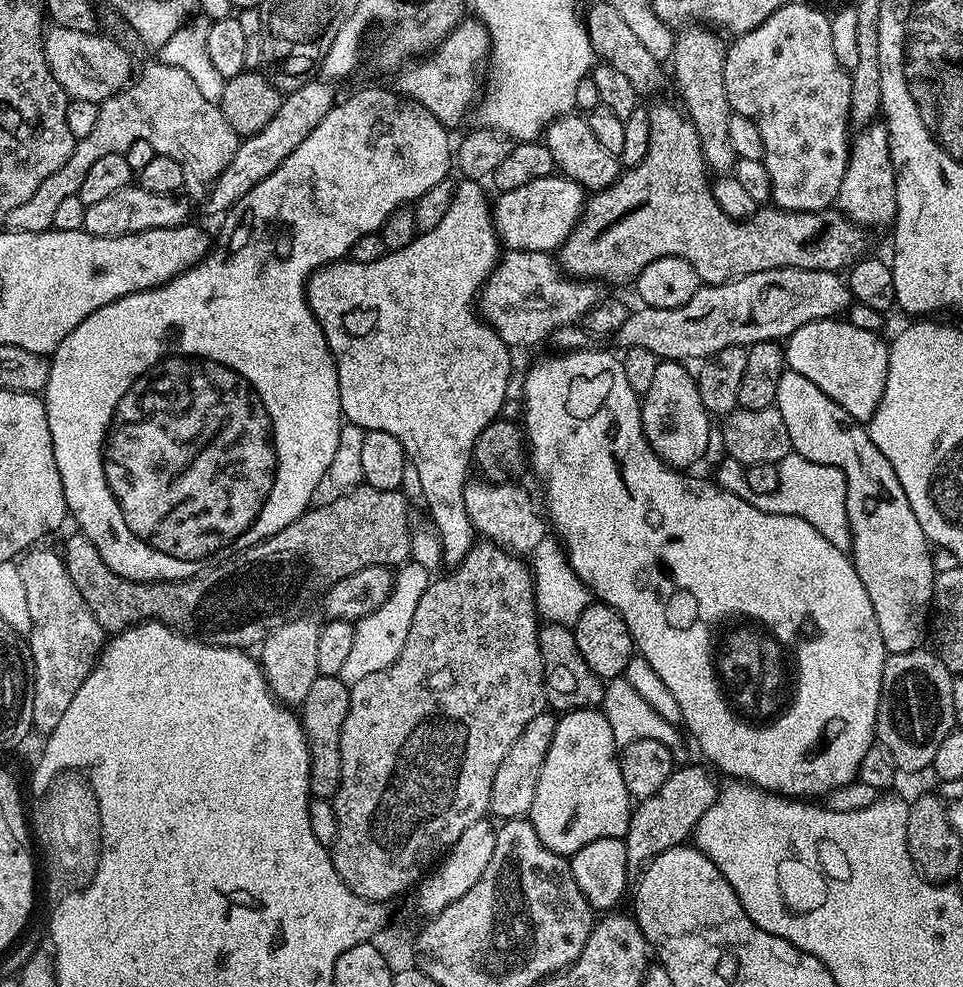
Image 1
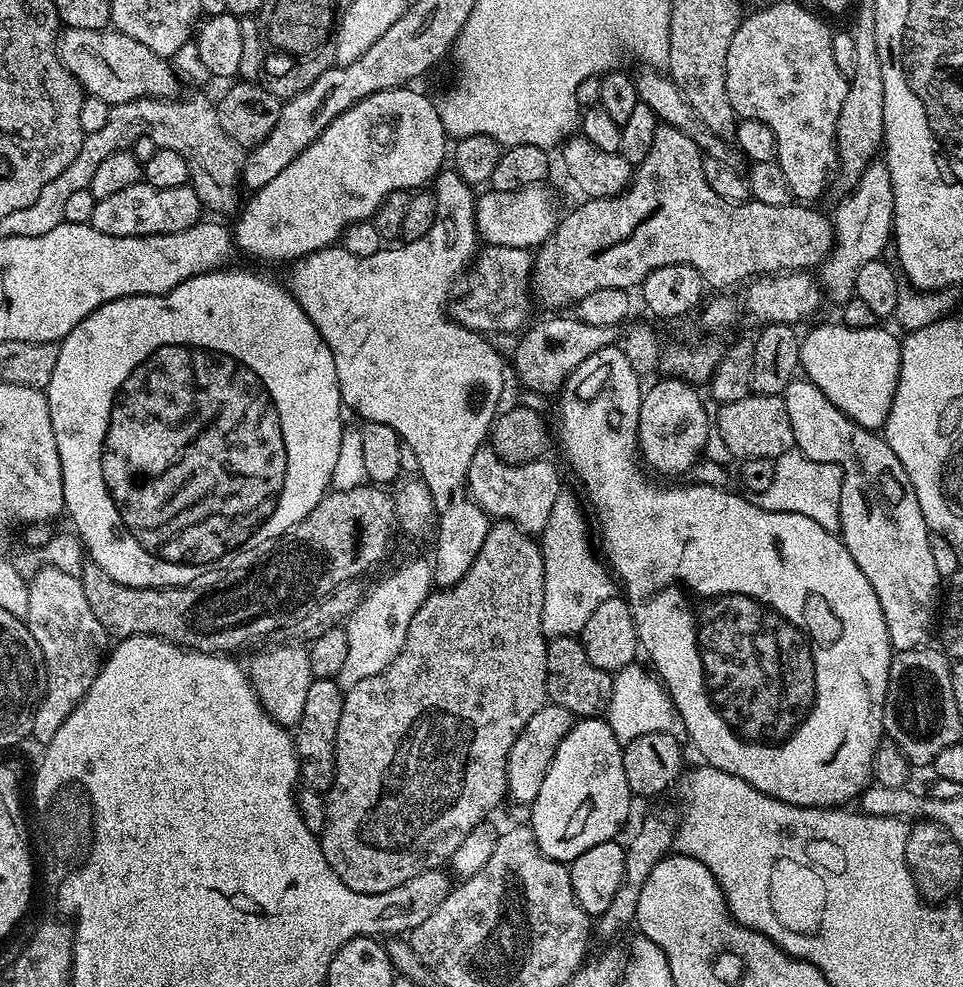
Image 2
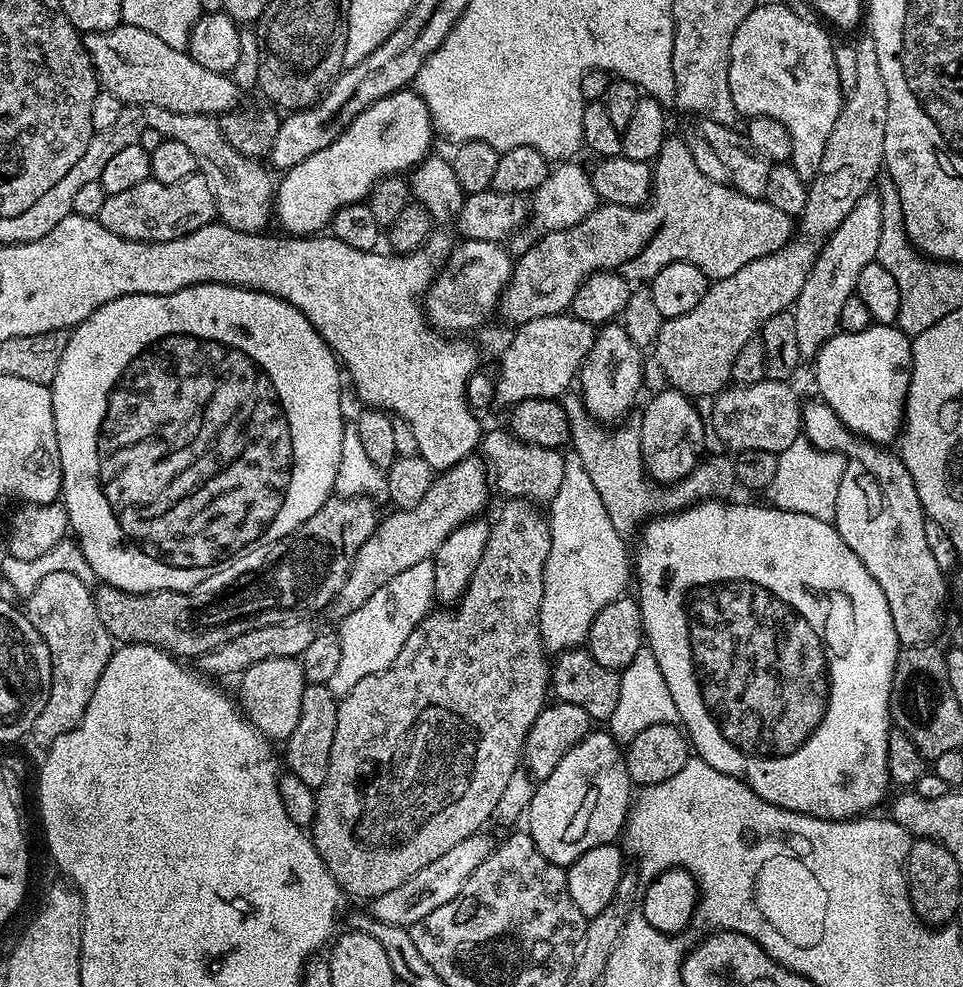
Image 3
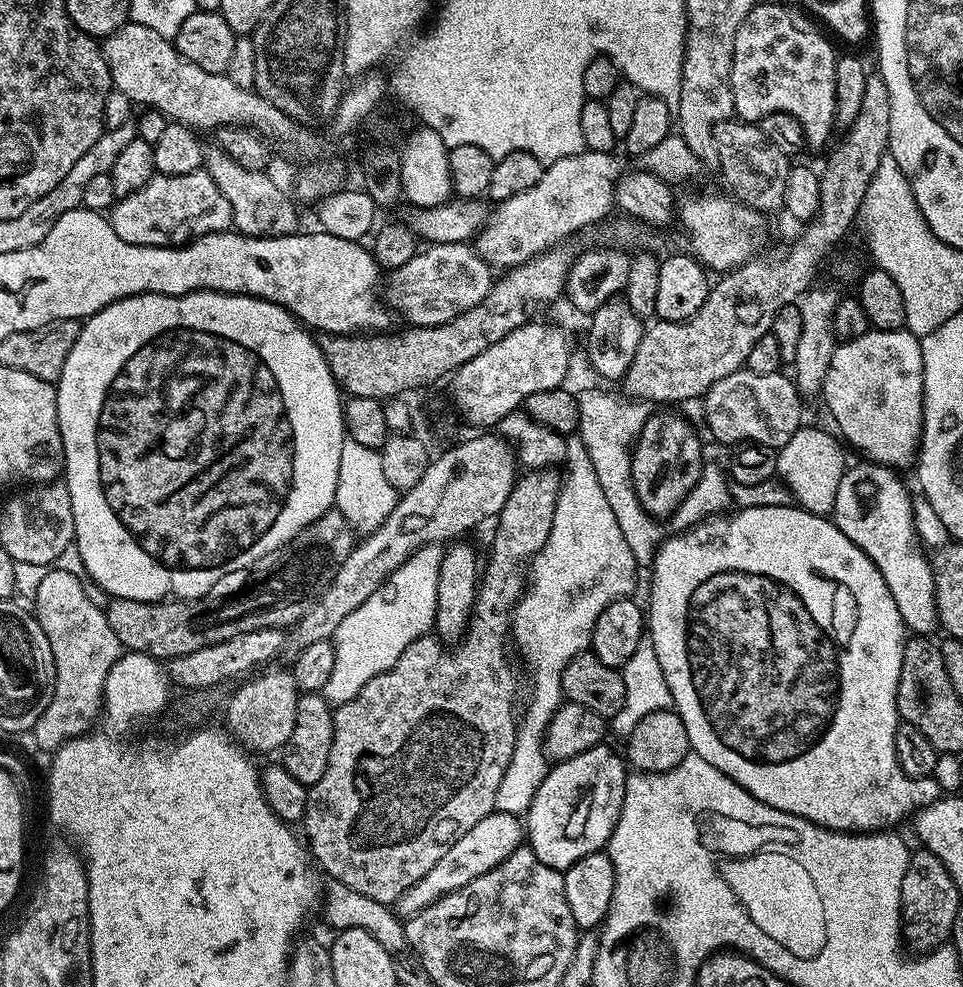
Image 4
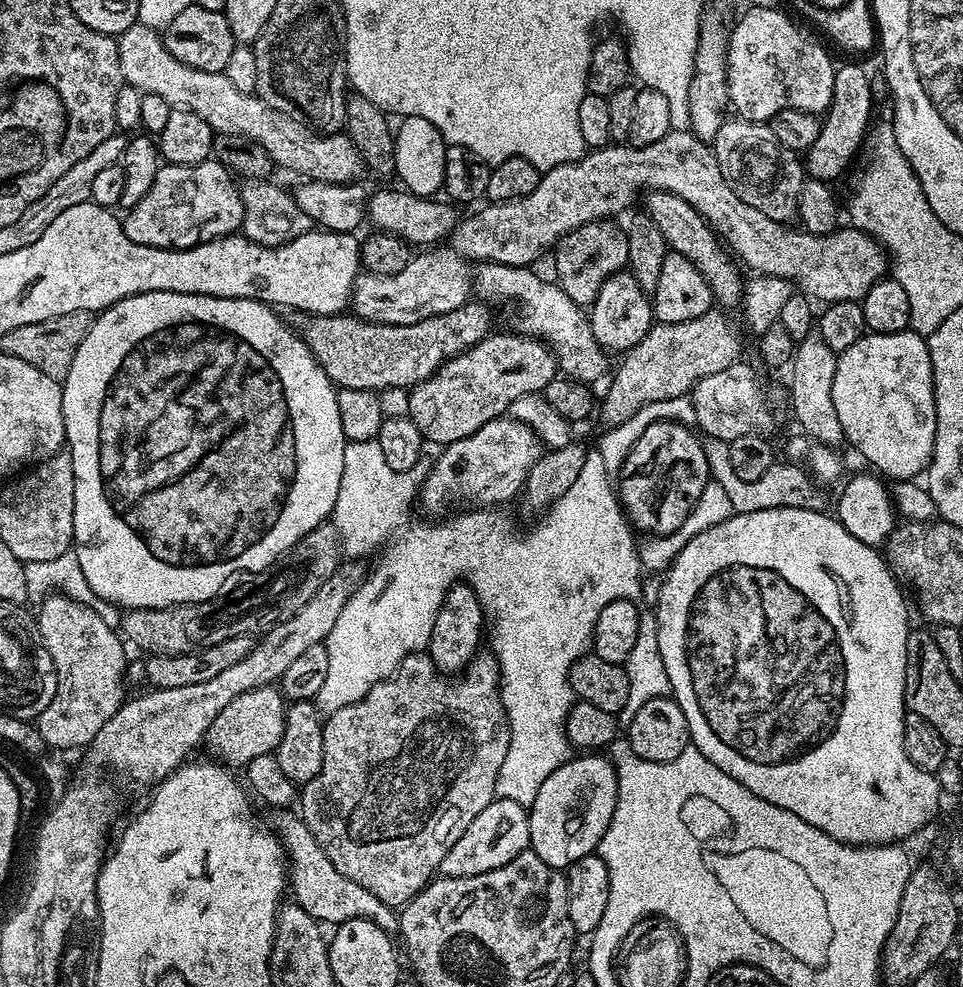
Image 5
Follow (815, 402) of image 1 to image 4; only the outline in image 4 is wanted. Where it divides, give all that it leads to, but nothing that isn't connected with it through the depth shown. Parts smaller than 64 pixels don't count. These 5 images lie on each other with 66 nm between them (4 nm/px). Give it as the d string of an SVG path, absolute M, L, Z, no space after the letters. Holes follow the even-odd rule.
M863 462L845 471L840 477L840 485L836 491L836 501L832 504L830 519L833 524L858 546L878 566L878 574L886 578L886 586L890 586L890 594L894 594L894 603L898 606L898 614L902 614L905 629L912 634L932 634L937 631L940 619L936 605L936 583L929 557L924 557L920 544L916 541L916 520L912 517L912 496L906 485L900 481L899 471L887 468L885 464Z

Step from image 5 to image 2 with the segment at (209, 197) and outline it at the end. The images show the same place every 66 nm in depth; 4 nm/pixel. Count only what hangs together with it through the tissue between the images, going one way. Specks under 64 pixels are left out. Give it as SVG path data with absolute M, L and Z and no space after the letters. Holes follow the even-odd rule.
M141 182L134 186L126 186L126 190L117 190L115 194L110 194L110 198L97 200L90 223L94 230L111 236L178 234L201 223L203 216L200 215L205 215L205 212L204 203L192 189L191 183L162 190Z

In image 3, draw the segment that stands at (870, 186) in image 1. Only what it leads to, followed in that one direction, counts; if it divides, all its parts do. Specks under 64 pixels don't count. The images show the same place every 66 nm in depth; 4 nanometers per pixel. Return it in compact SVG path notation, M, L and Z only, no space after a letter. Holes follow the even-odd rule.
M871 191L858 198L858 206L854 206L842 224L829 235L806 278L806 286L802 286L791 309L801 357L815 358L820 347L836 335L842 318L842 306L846 298L856 291L858 273L876 259L881 235L882 202L879 195Z

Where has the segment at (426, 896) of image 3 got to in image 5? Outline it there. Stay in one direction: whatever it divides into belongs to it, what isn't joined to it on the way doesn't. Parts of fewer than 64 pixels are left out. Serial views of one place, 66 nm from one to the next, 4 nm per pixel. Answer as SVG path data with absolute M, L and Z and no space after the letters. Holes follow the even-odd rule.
M493 798L486 810L482 810L482 814L478 814L478 818L466 826L466 834L462 834L462 838L450 846L450 854L446 854L440 863L439 875L466 878L498 870L498 866L506 866L506 862L518 858L518 854L526 851L529 834L528 808L518 802Z

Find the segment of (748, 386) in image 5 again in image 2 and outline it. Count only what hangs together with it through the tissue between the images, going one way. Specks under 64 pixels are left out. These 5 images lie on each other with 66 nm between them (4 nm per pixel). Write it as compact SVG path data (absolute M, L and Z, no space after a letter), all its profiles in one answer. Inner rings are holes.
M749 394L736 402L719 405L714 432L720 435L725 450L732 456L740 456L741 461L750 458L770 458L775 461L794 448L794 430L790 428L790 414L786 414L783 395Z

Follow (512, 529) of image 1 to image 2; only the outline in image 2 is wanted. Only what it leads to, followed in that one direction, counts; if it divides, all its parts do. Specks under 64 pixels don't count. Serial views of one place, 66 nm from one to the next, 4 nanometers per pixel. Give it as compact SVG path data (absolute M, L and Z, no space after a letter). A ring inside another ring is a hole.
M490 446L479 448L474 458L470 458L466 492L472 503L477 504L493 521L509 520L523 532L543 533L550 510L554 510L554 502L561 491L560 476L548 458L531 460L528 464L507 464L496 457L496 451Z

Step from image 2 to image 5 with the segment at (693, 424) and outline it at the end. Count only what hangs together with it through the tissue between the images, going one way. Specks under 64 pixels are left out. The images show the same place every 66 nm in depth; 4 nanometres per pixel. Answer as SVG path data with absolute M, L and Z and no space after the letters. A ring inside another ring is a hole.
M674 421L647 426L630 450L618 476L618 499L633 529L650 536L668 536L682 526L694 502L710 482L701 437L691 427Z

